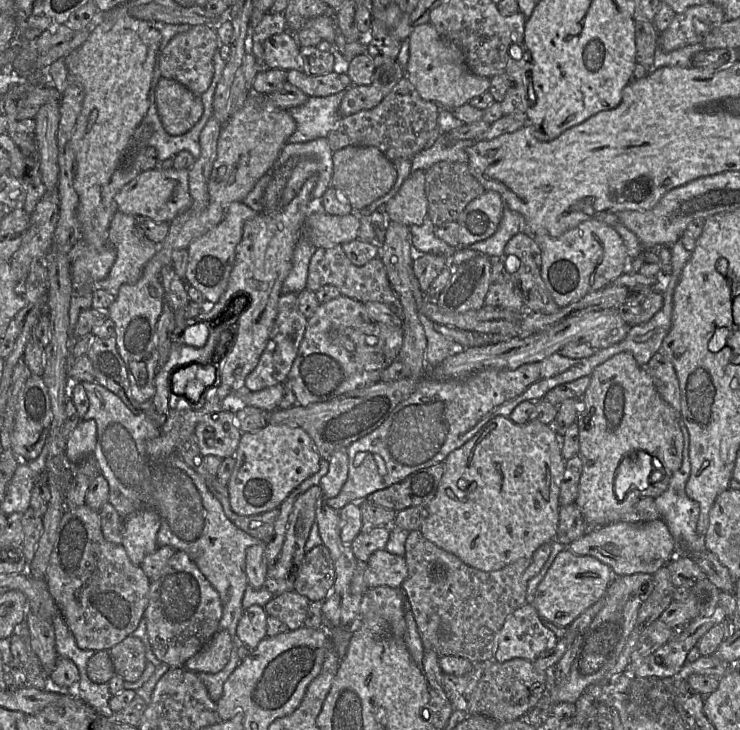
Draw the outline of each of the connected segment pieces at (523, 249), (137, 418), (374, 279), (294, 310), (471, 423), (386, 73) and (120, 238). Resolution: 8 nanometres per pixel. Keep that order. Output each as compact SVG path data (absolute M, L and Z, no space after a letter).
M527 231L514 235L500 259L520 290L524 310L546 314L559 310L541 277L541 248L533 235Z
M82 382L82 385L89 398L89 408L81 421L96 421L97 444L93 458L99 472L108 481L108 501L124 520L141 510L158 513L161 526L157 533L157 546L171 546L176 551L186 552L220 596L223 613L219 630L227 631L233 639L231 656L218 673L197 673L209 697L216 702L223 694L224 683L242 661L238 655L236 630L244 612L242 599L249 584L246 550L262 541L227 518L221 503L209 491L204 479L178 453L164 458L153 458L147 453L147 441L161 433L161 428L154 421L145 414L133 413L120 397L102 385L93 382Z
M342 244L330 248L317 248L310 258L306 289L315 292L324 285L333 285L342 295L362 303L371 301L383 303L403 320L401 301L391 287L386 268L379 256L362 266L356 266L346 256Z
M291 292L280 295L278 313L266 347L259 358L257 366L245 380L245 387L249 391L259 391L278 383L284 383L287 380L304 336L307 320L299 309L297 293Z
M666 275L660 284L660 292L664 298L663 307L649 321L631 325L626 338L622 341L610 347L598 349L589 357L574 359L565 357L557 351L541 361L526 363L516 369L486 369L461 381L437 381L424 377L418 382L416 390L400 402L379 427L348 446L347 480L340 493L327 500L327 505L339 511L347 504L361 502L375 491L398 483L418 470L444 462L452 451L465 444L495 416L509 416L521 402L539 401L554 387L591 375L597 366L615 354L630 352L638 365L645 367L655 353L661 352L663 340L671 329L673 293L676 285L677 277Z
M397 60L375 68L370 85L352 85L345 90L340 103L340 118L376 107L405 76Z
M117 210L109 228L109 242L117 251L116 260L108 276L95 283L95 289L105 289L116 296L123 284L134 284L142 276L147 262L155 255L158 246L137 228L136 217Z

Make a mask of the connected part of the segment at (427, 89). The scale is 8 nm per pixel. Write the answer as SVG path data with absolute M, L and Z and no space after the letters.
M431 23L414 27L409 44L406 76L424 100L435 102L441 109L453 109L489 90L490 78L472 73L462 50L440 35Z

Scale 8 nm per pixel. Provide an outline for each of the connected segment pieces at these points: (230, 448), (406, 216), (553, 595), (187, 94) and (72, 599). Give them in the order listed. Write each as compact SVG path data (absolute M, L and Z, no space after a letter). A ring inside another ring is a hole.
M221 410L204 417L194 433L204 457L213 455L221 459L235 455L242 435L232 410Z
M415 170L410 173L396 195L386 204L389 220L406 226L423 223L428 215L425 179L424 170Z
M566 547L559 552L539 583L532 605L542 619L567 628L586 609L605 596L613 579L613 571L608 565L593 556L577 555Z
M161 78L155 100L162 126L172 136L188 132L203 114L201 97L175 80Z
M87 505L66 509L59 523L46 572L46 582L60 614L82 650L106 650L131 635L148 604L151 580L134 565L121 544L108 542L102 533L99 512Z

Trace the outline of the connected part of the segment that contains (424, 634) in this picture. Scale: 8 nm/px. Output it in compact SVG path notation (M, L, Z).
M420 530L409 532L405 541L405 561L407 578L401 585L406 598L406 606L412 612L425 651L433 651L439 657L463 657L471 662L493 660L498 634L509 615L527 603L528 582L536 576L550 556L552 544L541 545L530 558L521 558L502 569L486 572L461 561L427 540Z

